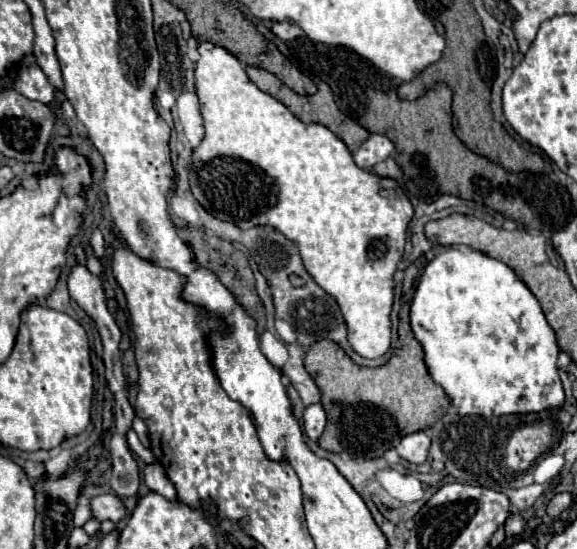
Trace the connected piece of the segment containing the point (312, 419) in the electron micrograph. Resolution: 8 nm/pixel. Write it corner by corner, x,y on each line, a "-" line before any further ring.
311,404
305,408
305,414
303,414
303,424
305,424
305,432
311,440
317,440
323,430
325,430
325,424
327,424
327,416
325,416
325,410
321,404

